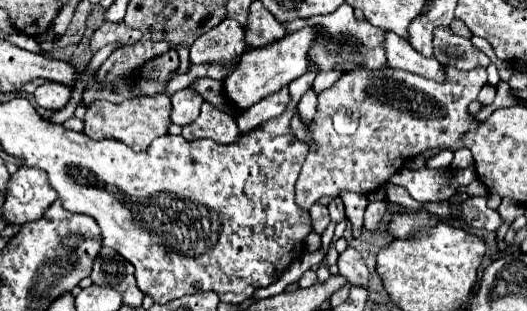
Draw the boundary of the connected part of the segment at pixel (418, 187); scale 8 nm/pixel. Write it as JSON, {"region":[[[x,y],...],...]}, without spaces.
{"region":[[[473,165],[465,169],[421,167],[417,171],[402,167],[389,178],[387,183],[403,186],[411,193],[413,199],[427,203],[427,201],[447,201],[451,199],[451,195],[471,185],[475,179],[477,179],[477,173]]]}

